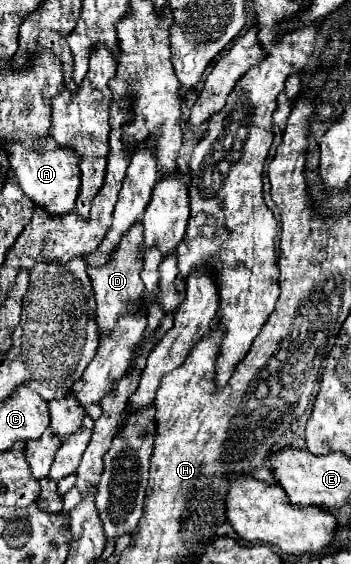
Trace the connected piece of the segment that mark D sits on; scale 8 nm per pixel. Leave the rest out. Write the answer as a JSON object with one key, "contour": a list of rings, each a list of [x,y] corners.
{"contour":[[[138,221],[136,225],[132,225],[122,241],[116,245],[116,251],[110,255],[110,259],[100,265],[100,267],[88,267],[88,275],[92,279],[94,285],[94,293],[96,293],[96,323],[100,329],[100,335],[106,335],[108,331],[112,331],[112,327],[116,325],[116,319],[128,311],[132,311],[132,301],[142,297],[144,285],[140,279],[140,271],[142,271],[142,257],[140,257],[140,243],[144,241],[144,227],[142,221]]]}

